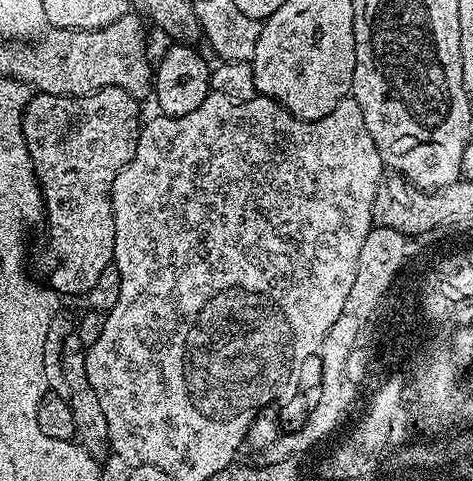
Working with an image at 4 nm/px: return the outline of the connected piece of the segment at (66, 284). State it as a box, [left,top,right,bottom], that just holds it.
[22,86,140,296]

